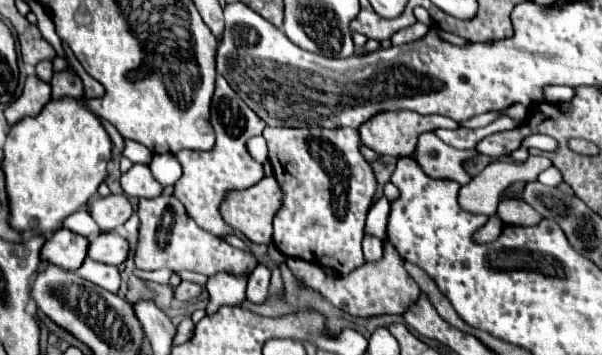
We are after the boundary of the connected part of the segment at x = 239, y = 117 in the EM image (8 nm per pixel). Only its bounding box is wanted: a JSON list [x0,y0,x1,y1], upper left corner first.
[174,76,266,236]

